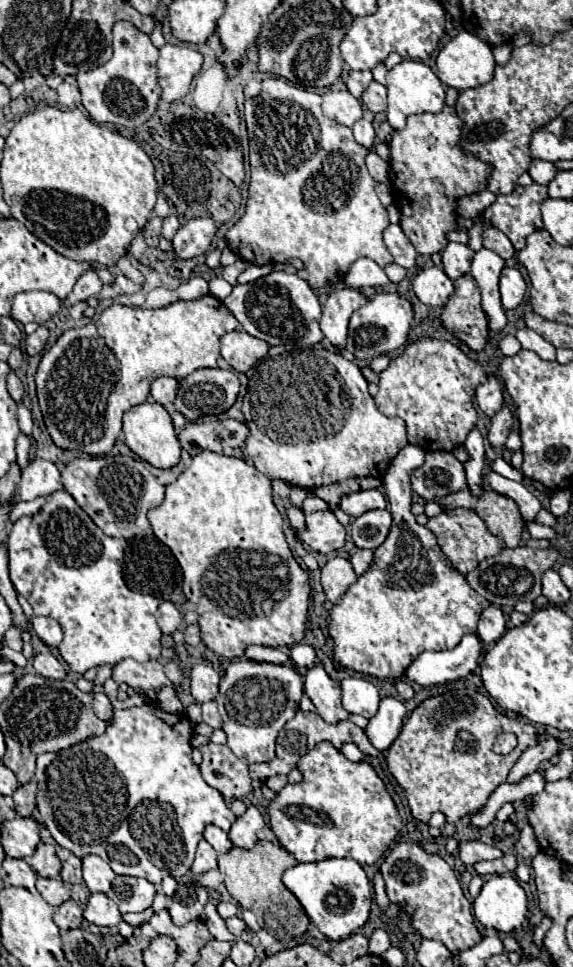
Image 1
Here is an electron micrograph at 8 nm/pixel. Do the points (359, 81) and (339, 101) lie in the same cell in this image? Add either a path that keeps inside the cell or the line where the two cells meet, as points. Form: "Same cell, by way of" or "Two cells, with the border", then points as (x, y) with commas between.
Two cells, with the border (344, 87), (355, 98), (357, 98), (357, 100), (361, 100)

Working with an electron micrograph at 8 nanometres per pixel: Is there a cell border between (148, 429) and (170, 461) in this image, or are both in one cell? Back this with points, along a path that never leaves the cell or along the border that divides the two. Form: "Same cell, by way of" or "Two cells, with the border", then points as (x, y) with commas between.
Same cell, by way of (153, 445)

